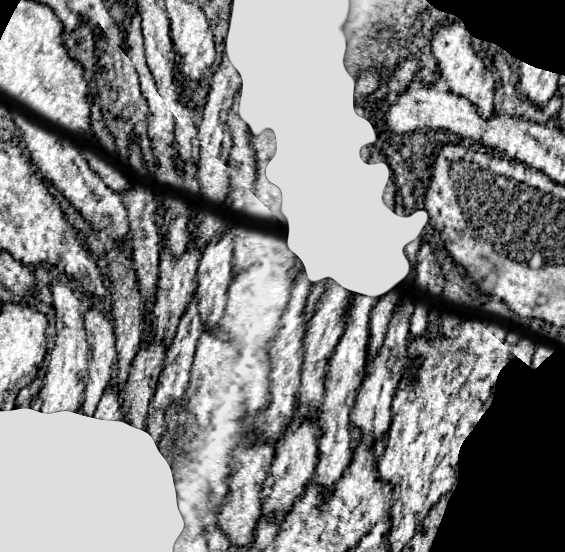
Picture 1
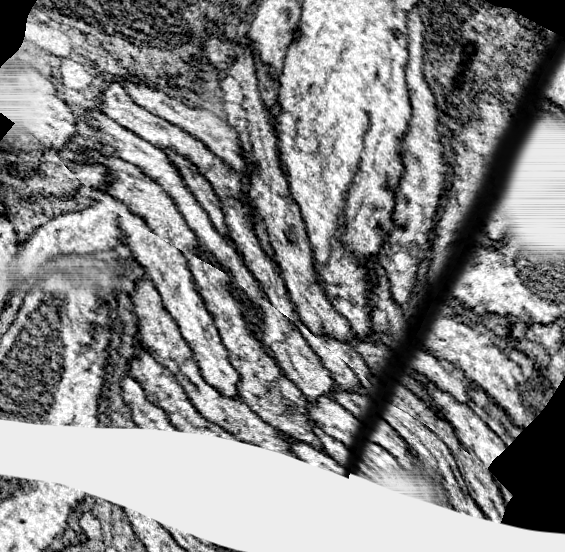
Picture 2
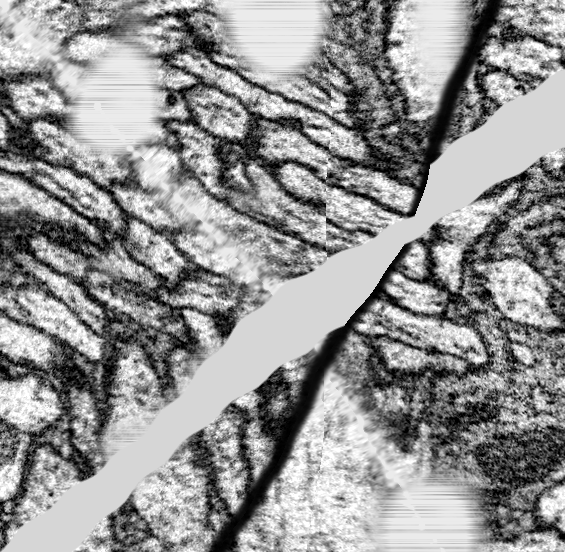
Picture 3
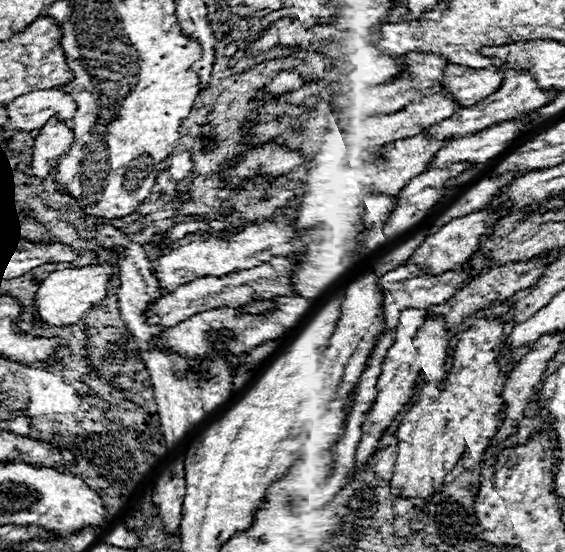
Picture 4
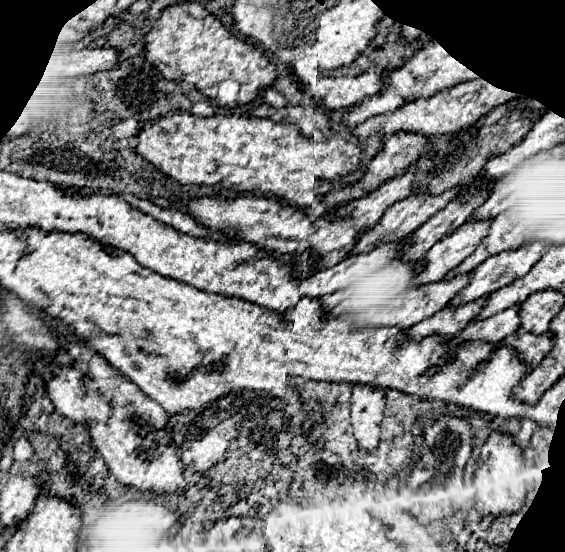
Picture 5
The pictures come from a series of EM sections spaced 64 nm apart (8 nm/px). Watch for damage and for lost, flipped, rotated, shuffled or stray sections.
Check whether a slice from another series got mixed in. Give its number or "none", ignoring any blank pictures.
none

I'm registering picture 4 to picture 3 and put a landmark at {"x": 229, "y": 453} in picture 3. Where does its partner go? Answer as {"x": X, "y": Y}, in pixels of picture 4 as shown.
{"x": 382, "y": 395}

